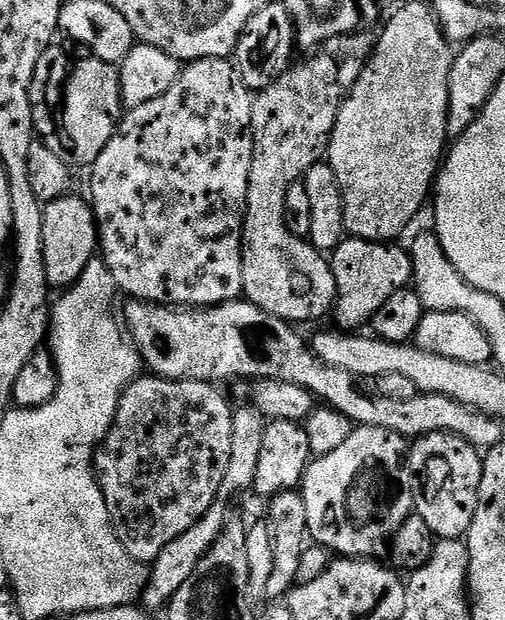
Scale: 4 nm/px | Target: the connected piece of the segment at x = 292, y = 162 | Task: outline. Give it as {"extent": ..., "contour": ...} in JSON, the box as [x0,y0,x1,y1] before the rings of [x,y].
{"extent":[242,31,376,323],"contour":[[[359,31],[349,34],[345,37],[333,37],[328,39],[325,46],[317,50],[315,57],[310,57],[307,61],[291,64],[286,72],[276,78],[268,88],[261,90],[254,97],[254,106],[252,107],[252,139],[254,140],[254,154],[252,155],[252,171],[248,175],[248,199],[246,200],[246,215],[242,223],[242,292],[245,300],[251,301],[256,307],[260,307],[268,315],[272,315],[281,321],[289,321],[291,323],[299,323],[298,321],[318,321],[321,317],[329,318],[338,299],[338,284],[334,278],[334,266],[323,254],[319,253],[309,240],[305,237],[297,237],[292,235],[292,231],[288,231],[288,223],[284,223],[284,198],[288,196],[288,187],[292,187],[292,183],[302,180],[302,176],[308,172],[317,161],[323,160],[327,156],[330,148],[330,136],[334,130],[334,124],[338,118],[338,112],[342,109],[342,103],[346,99],[346,94],[350,88],[360,79],[360,75],[364,71],[367,61],[370,60],[371,53],[374,52],[376,44],[375,38],[369,37],[369,32]]]}

